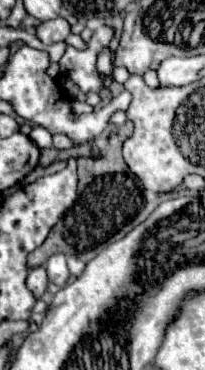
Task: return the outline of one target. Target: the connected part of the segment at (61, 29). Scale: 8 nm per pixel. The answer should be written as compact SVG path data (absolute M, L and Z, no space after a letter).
M63 18L47 20L37 26L37 38L47 46L55 42L63 42L67 36L69 36L69 22Z

